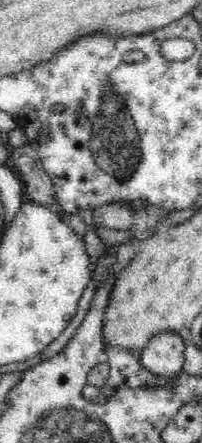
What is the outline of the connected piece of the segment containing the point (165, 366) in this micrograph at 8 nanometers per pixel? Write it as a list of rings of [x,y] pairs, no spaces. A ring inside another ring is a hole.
[[[177,331],[158,332],[140,351],[142,366],[156,376],[173,377],[184,371],[186,344]]]

